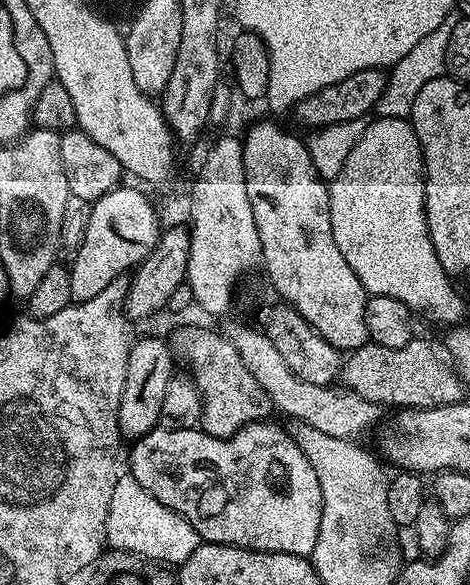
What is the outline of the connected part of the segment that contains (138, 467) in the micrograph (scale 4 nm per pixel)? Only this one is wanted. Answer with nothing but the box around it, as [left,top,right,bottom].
[129,423,320,557]

